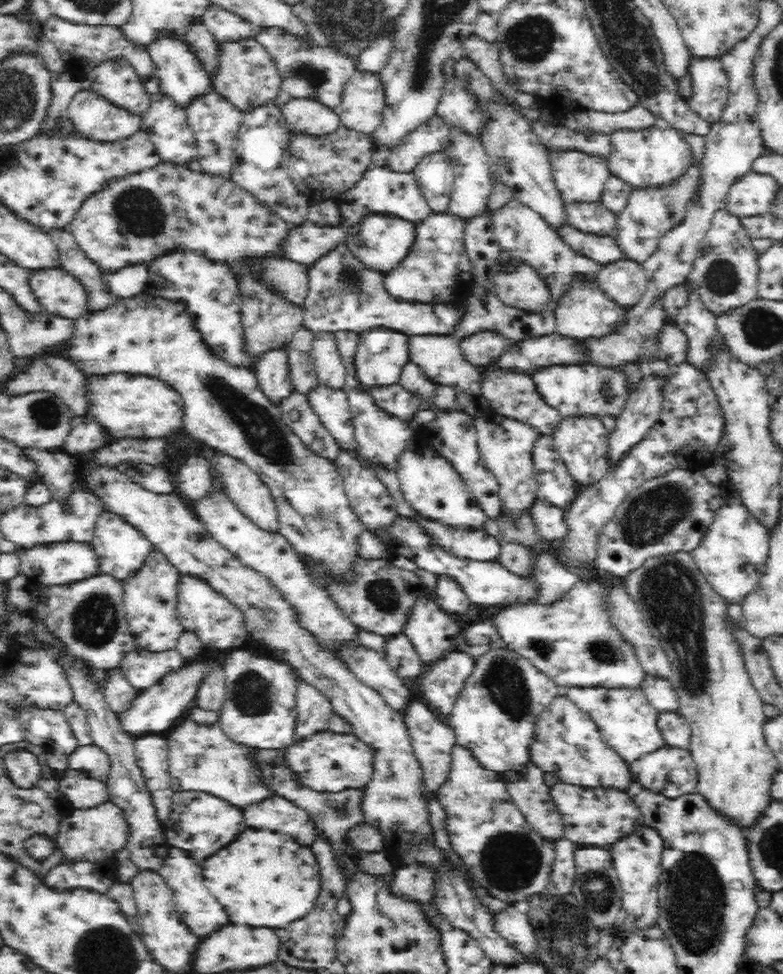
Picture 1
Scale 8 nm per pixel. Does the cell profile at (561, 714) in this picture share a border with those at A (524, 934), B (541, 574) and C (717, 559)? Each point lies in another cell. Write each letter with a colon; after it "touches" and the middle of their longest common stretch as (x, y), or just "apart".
A: apart
B: apart
C: apart

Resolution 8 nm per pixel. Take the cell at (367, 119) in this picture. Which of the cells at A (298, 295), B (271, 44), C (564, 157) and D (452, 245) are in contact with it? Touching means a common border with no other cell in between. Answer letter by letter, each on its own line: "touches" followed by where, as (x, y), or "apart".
A: apart
B: touches (343, 91)
C: apart
D: apart

